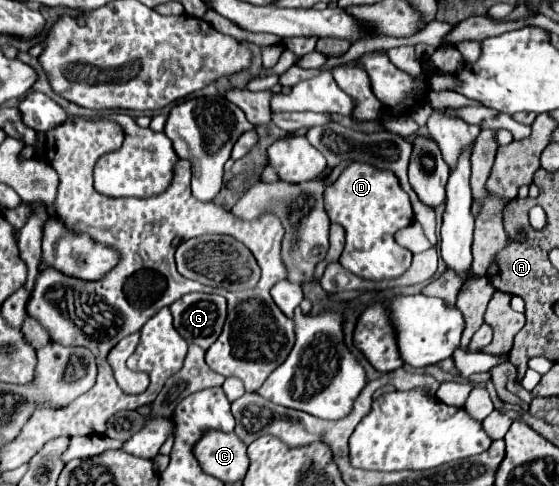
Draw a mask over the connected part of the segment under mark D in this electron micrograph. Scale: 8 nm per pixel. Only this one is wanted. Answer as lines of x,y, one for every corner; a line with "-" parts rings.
352,163
340,173
334,185
324,191
324,209
332,223
340,223
346,231
346,245
340,265
362,279
382,281
400,277
412,263
412,253
394,241
394,233
412,223
412,207
408,195
390,171
378,171
368,163

